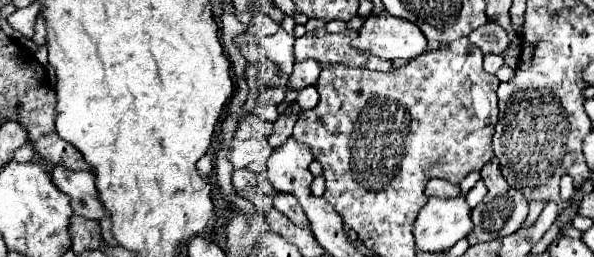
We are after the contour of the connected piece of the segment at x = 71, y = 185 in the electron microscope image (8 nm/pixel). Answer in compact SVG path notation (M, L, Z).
M55 166L53 172L53 184L71 196L71 208L75 214L83 218L99 220L103 218L103 206L99 206L99 196L95 188L95 174L91 170L69 170L65 166Z

